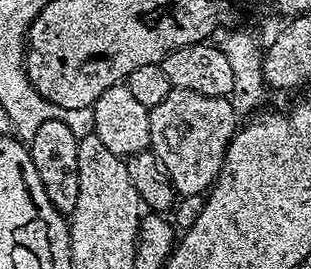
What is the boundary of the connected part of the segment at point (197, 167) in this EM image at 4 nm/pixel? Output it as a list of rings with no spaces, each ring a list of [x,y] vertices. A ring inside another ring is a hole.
[[[178,87],[166,92],[157,104],[152,104],[149,113],[149,146],[173,180],[178,196],[208,192],[225,164],[229,142],[239,130],[239,113],[228,98],[207,97]]]

